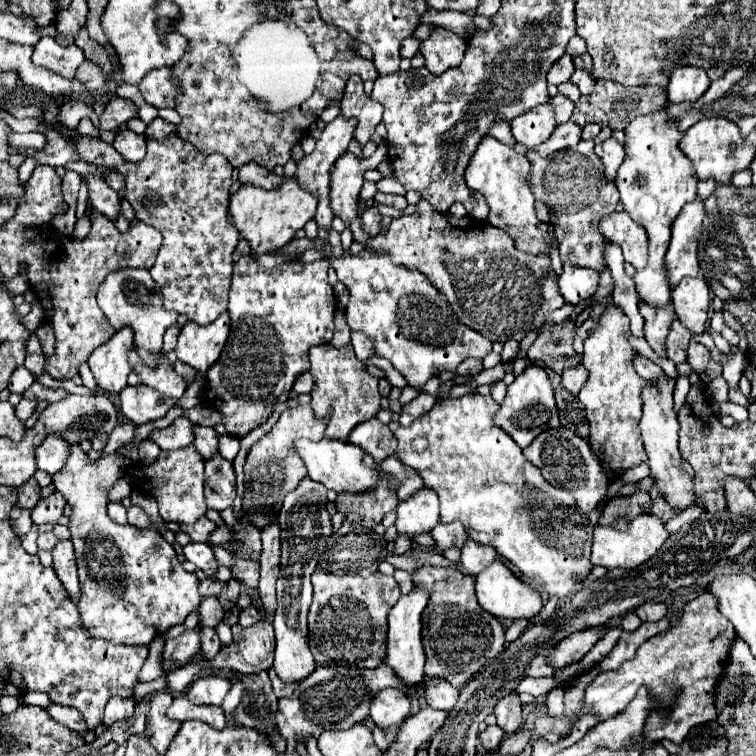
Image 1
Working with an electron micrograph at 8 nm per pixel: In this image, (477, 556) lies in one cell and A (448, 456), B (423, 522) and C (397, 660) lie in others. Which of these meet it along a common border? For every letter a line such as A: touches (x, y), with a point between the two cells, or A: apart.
A: touches (485, 545)
B: apart
C: apart

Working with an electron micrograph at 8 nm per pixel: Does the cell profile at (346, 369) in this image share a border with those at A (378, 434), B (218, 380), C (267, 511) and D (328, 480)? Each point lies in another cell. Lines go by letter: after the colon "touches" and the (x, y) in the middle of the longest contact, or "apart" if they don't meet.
A: touches (357, 425)
B: touches (309, 352)
C: touches (319, 419)
D: touches (335, 439)

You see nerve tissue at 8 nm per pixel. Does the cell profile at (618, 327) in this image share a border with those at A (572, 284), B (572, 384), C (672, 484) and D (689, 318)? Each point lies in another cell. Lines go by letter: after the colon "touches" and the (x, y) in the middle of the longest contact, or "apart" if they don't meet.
A: apart
B: touches (587, 376)
C: touches (639, 422)
D: apart

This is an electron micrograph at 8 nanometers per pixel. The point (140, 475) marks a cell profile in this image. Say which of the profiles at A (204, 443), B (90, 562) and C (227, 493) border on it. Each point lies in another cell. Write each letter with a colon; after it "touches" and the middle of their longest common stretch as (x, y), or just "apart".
A: touches (199, 452)
B: touches (115, 482)
C: touches (203, 485)

